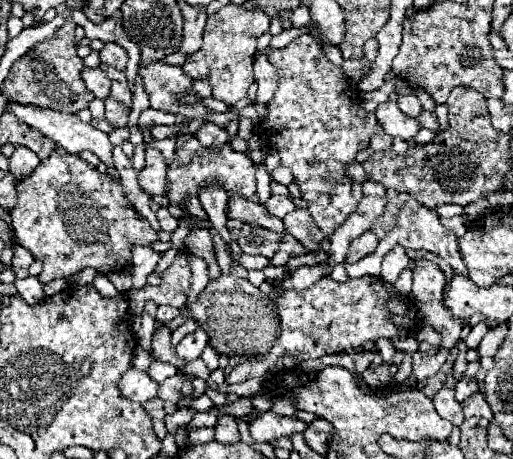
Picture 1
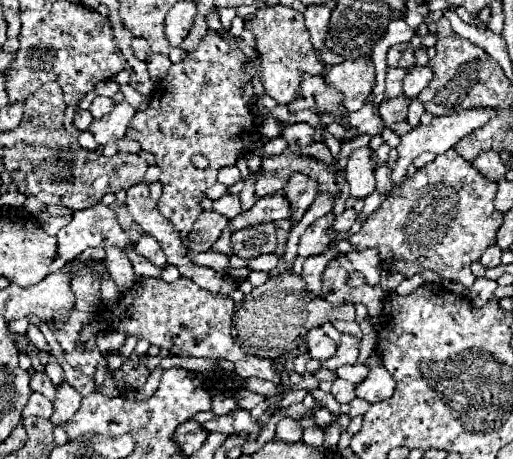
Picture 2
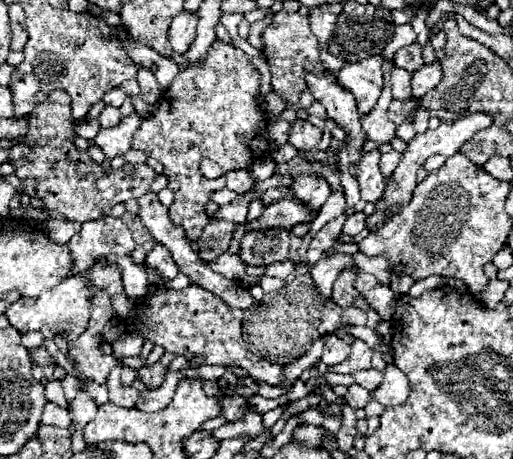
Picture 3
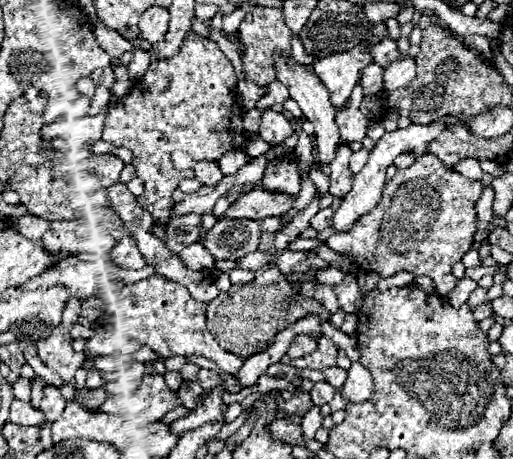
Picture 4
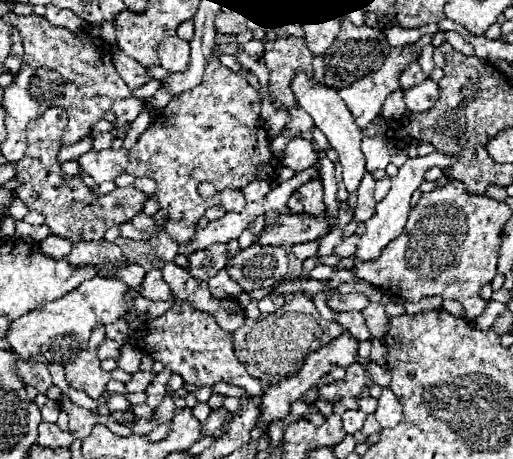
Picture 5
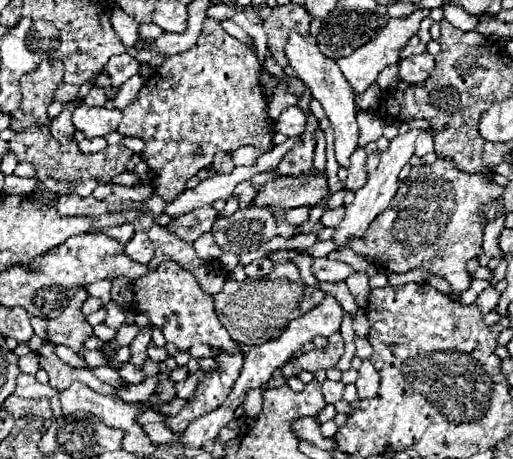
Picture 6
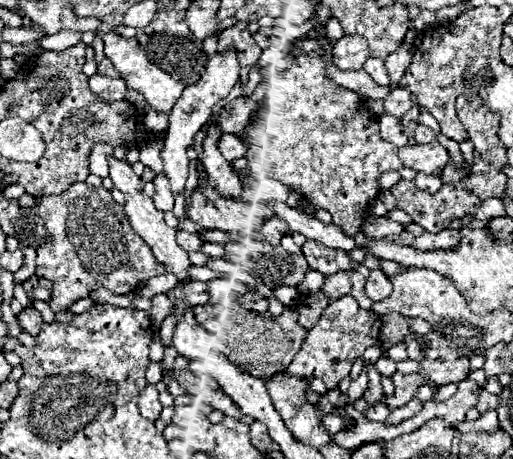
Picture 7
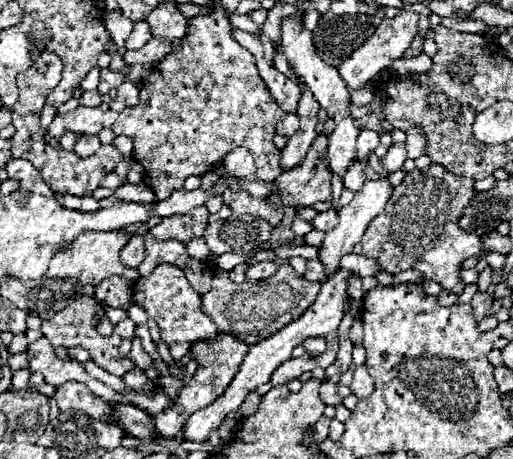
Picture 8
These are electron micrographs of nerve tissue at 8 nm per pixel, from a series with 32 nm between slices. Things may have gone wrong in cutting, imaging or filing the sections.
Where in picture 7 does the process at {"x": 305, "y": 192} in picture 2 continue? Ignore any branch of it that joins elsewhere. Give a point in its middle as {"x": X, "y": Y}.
{"x": 222, "y": 179}

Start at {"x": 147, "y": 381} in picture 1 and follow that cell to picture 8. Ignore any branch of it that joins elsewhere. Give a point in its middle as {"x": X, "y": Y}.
{"x": 363, "y": 385}

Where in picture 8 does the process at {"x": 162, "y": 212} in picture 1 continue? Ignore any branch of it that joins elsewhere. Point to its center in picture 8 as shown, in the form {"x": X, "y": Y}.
{"x": 326, "y": 221}

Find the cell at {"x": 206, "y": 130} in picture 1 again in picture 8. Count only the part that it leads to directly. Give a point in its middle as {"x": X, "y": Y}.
{"x": 290, "y": 125}

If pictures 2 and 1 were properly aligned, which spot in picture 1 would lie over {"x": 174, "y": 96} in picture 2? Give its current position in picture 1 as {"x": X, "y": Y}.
{"x": 338, "y": 96}

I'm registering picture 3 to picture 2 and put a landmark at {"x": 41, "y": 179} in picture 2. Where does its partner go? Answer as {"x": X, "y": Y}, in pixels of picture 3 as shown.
{"x": 51, "y": 189}

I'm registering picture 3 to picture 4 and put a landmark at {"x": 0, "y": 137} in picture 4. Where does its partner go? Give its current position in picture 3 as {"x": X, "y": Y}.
{"x": 26, "y": 140}

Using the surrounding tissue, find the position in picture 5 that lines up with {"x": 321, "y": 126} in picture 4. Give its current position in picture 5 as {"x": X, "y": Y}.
{"x": 346, "y": 152}

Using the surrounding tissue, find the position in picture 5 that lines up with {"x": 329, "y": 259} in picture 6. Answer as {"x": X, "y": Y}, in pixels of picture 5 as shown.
{"x": 343, "y": 291}

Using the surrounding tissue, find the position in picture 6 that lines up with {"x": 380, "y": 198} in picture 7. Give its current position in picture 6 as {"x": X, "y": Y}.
{"x": 137, "y": 163}

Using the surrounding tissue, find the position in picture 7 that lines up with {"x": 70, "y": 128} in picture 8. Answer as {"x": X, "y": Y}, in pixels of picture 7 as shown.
{"x": 446, "y": 165}

